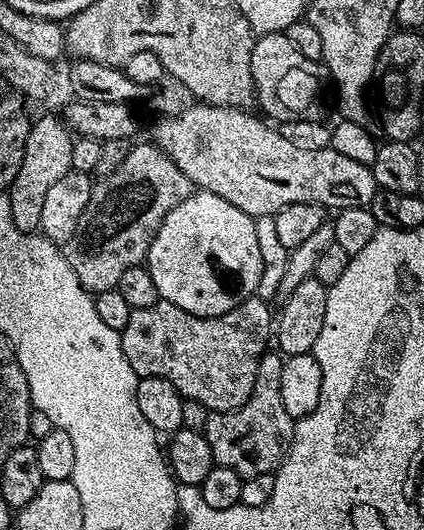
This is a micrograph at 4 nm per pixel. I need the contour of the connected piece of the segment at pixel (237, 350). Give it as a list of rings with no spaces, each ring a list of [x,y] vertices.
[[[260,297],[249,298],[244,300],[236,308],[232,308],[232,312],[224,312],[220,316],[212,316],[205,318],[204,316],[196,316],[192,312],[184,312],[184,308],[176,308],[176,304],[171,302],[159,301],[152,304],[152,308],[140,308],[139,310],[131,310],[128,316],[128,324],[124,324],[124,328],[120,331],[122,335],[122,347],[124,348],[124,356],[128,360],[128,364],[132,364],[132,372],[136,372],[139,378],[151,378],[152,376],[160,376],[164,380],[168,380],[168,384],[172,384],[179,392],[182,393],[183,399],[191,402],[199,402],[204,404],[207,410],[211,412],[221,412],[223,410],[235,410],[240,408],[252,396],[252,388],[256,384],[256,376],[260,368],[260,360],[263,354],[267,353],[268,346],[266,341],[272,338],[272,310],[270,314],[271,303]]]

